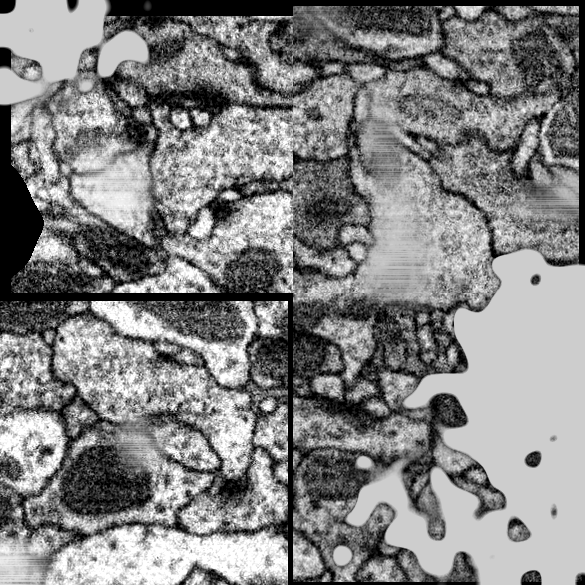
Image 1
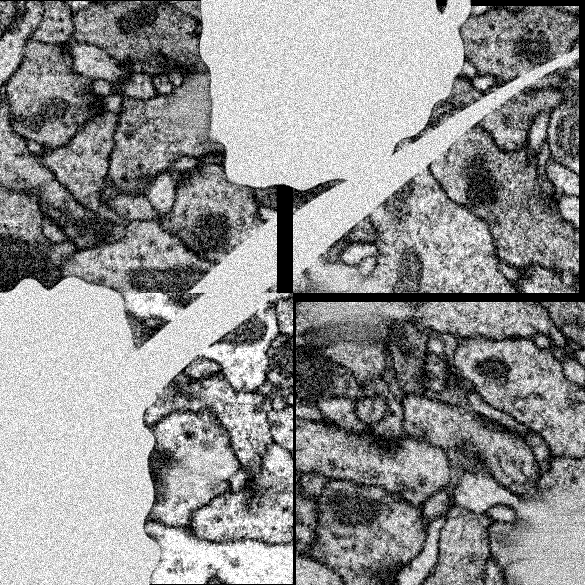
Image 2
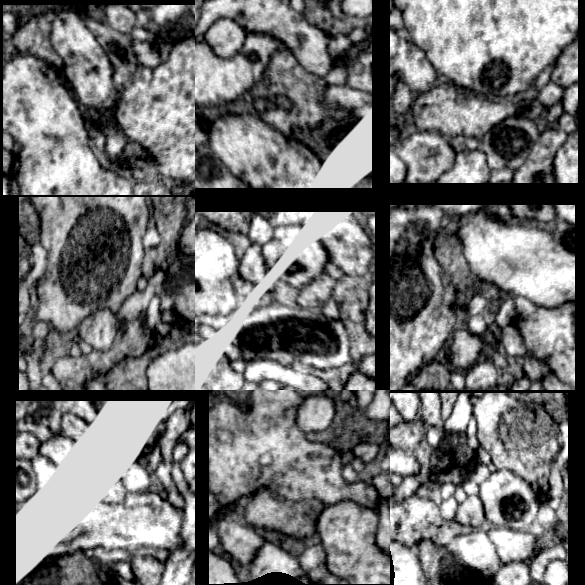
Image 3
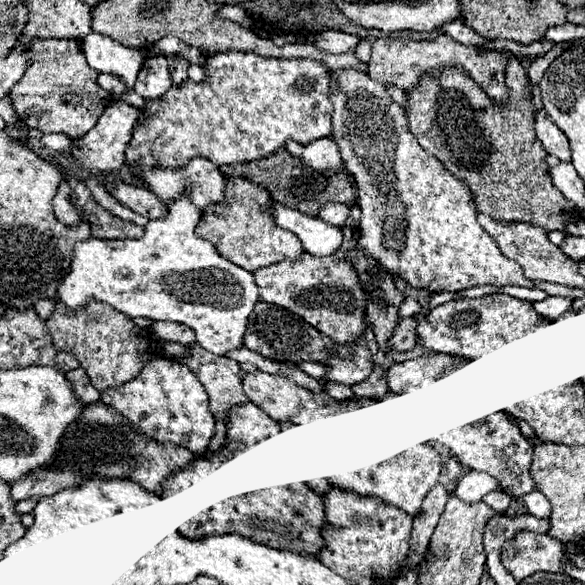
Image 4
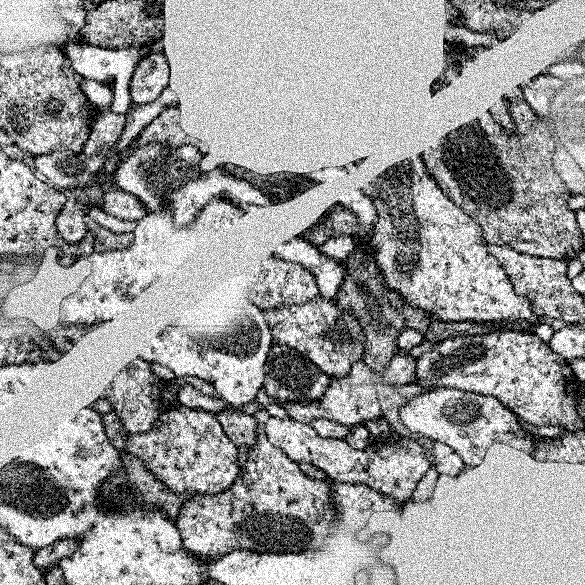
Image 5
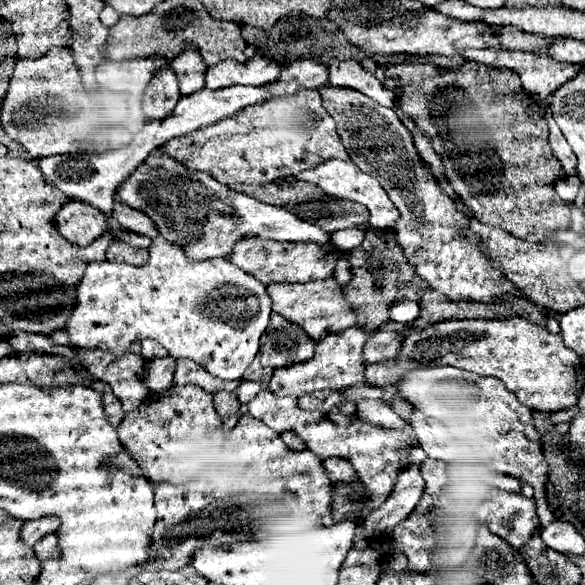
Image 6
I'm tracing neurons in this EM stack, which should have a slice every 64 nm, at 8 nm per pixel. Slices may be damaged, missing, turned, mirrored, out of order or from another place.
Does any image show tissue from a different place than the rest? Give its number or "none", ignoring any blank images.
3

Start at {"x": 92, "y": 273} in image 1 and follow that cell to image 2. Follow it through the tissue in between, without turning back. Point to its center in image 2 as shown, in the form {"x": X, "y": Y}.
{"x": 53, "y": 232}

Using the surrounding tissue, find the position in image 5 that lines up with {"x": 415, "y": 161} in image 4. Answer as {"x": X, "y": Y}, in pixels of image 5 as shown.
{"x": 434, "y": 196}

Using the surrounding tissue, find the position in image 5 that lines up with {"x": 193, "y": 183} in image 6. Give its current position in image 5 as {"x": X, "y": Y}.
{"x": 176, "y": 157}

